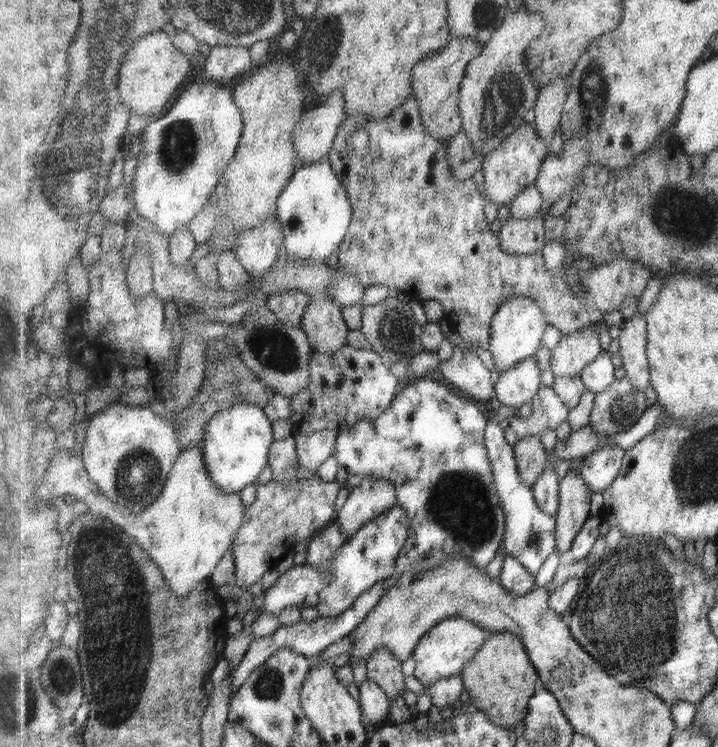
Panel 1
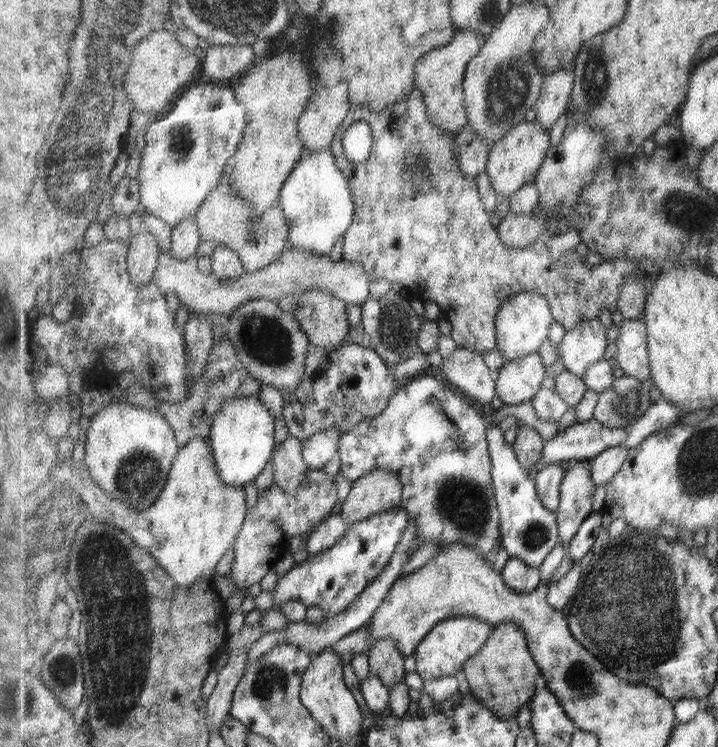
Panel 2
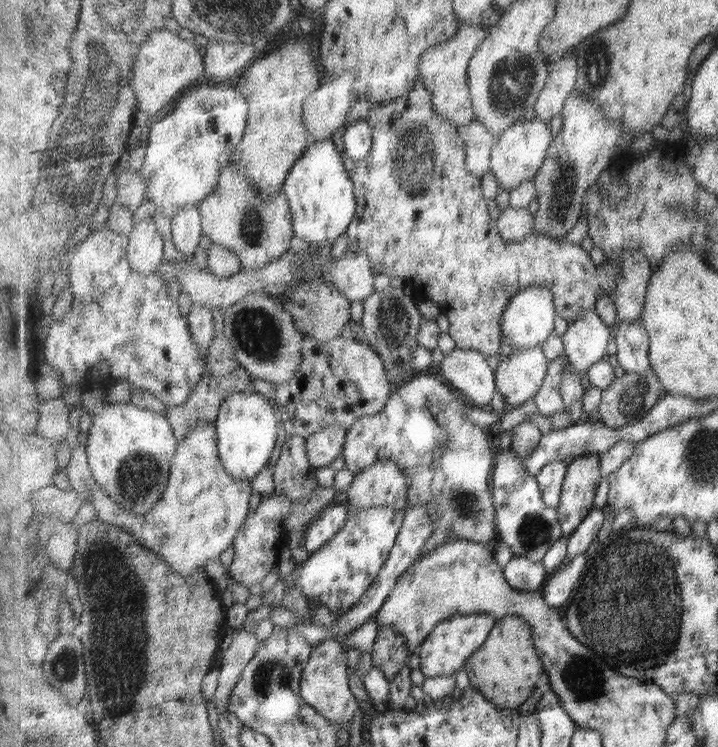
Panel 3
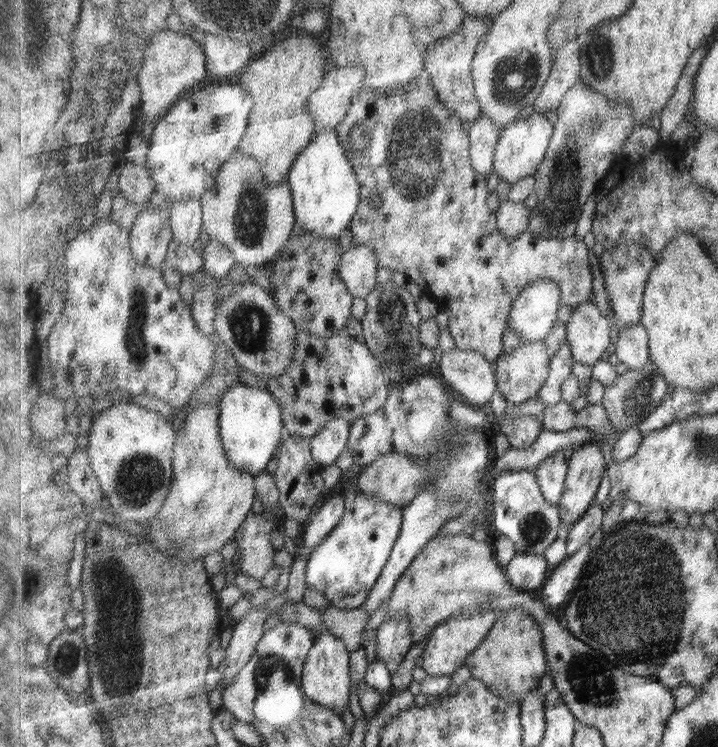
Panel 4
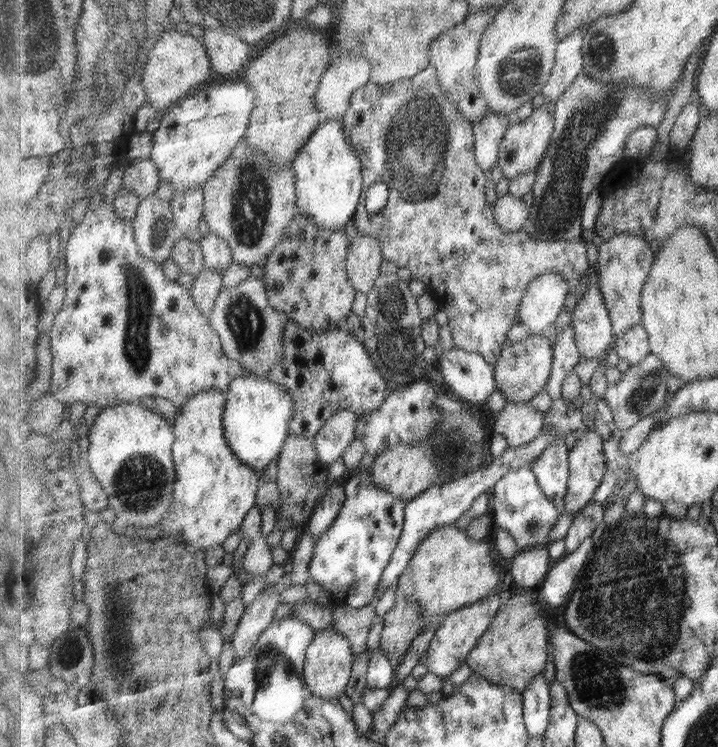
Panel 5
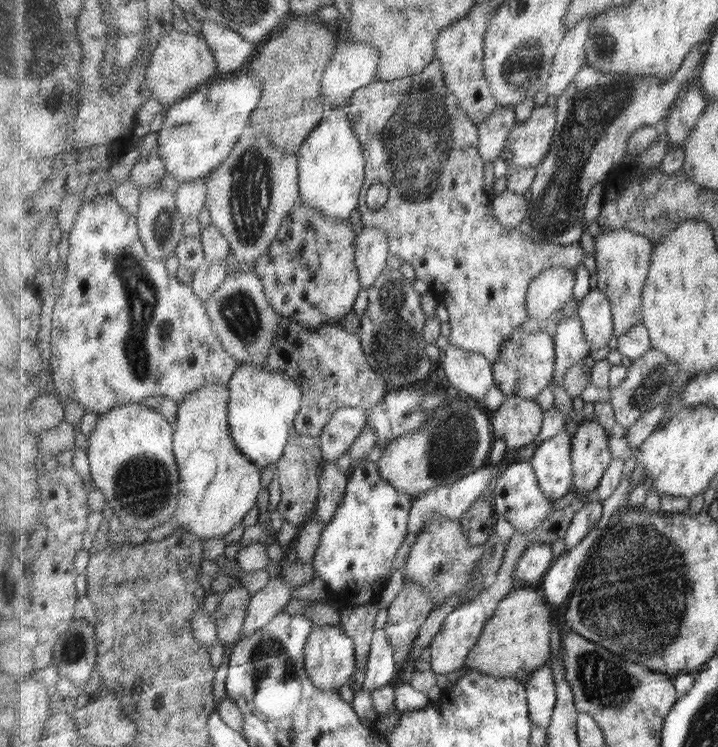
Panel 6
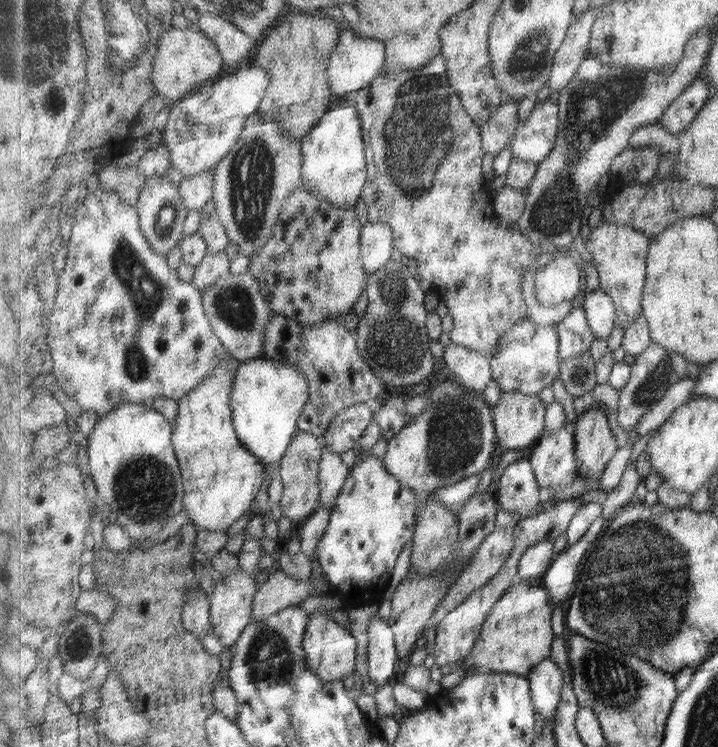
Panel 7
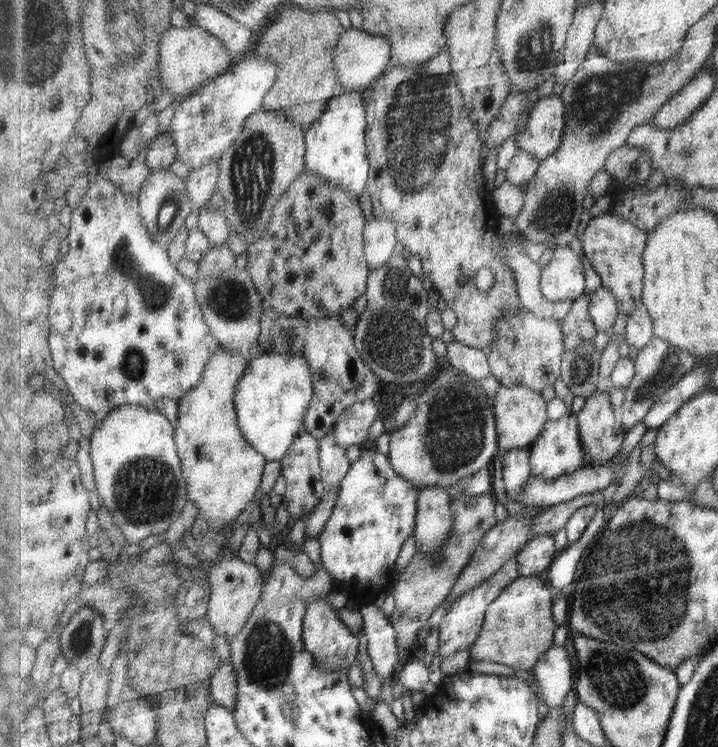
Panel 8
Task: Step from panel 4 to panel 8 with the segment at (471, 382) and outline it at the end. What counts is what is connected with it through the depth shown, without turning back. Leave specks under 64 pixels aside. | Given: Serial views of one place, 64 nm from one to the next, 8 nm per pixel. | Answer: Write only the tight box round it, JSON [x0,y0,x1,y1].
[448,340,492,382]

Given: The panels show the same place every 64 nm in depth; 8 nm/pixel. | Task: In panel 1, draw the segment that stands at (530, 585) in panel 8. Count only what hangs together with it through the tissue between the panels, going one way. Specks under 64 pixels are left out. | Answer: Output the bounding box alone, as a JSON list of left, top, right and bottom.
[461,632,539,728]

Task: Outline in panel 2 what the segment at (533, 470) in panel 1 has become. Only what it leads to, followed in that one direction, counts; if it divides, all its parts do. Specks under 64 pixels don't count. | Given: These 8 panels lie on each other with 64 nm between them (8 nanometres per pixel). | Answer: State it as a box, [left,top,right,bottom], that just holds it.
[512,426,545,474]

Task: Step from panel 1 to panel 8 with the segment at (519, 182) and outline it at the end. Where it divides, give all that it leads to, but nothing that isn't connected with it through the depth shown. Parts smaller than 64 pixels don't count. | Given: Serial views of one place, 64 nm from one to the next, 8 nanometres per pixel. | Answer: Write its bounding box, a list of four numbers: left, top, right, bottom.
[515,95,566,161]

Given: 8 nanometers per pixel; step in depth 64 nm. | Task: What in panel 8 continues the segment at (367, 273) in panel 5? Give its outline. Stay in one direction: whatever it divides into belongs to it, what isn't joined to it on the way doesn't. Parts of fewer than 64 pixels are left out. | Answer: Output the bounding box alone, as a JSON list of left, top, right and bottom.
[364,218,398,270]

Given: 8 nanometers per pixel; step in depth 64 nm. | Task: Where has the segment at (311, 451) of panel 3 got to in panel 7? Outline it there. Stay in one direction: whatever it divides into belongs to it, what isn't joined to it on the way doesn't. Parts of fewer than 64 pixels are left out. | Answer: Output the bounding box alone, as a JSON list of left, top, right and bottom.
[324,403,376,455]

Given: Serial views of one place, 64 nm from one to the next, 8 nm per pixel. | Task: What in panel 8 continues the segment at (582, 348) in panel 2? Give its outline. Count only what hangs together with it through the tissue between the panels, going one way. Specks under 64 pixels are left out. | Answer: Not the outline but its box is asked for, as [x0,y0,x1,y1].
[590,287,619,332]

